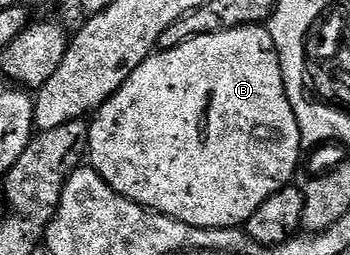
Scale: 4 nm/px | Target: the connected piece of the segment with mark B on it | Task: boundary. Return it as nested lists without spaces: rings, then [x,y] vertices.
[[[243,28],[225,30],[215,34],[196,36],[175,50],[155,52],[128,76],[128,80],[113,94],[93,115],[90,127],[90,145],[88,162],[98,175],[120,196],[140,204],[145,210],[155,210],[169,218],[175,218],[196,228],[205,230],[233,230],[245,227],[246,222],[272,196],[272,192],[280,192],[280,188],[291,185],[292,179],[299,173],[298,157],[304,153],[300,128],[296,120],[296,112],[292,112],[292,104],[284,88],[284,76],[280,72],[280,60],[276,52],[276,44],[272,44],[272,36],[266,28]]]

